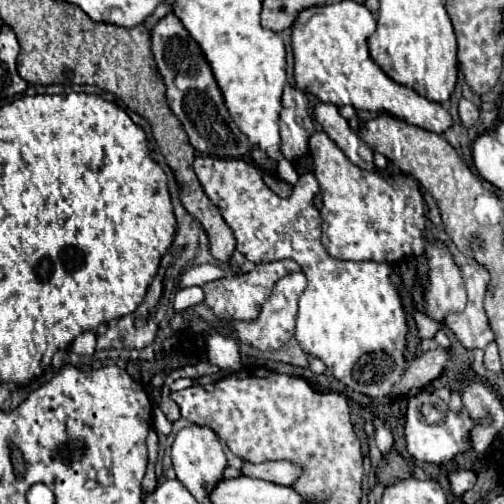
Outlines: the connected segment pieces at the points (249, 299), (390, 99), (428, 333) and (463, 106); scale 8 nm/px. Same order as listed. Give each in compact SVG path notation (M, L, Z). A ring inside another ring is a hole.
M283 259L283 261L273 261L273 263L261 263L257 265L253 271L243 273L239 277L231 277L231 279L217 279L217 281L209 281L203 285L205 291L205 303L207 307L219 317L219 319L233 319L233 321L253 321L259 315L259 309L263 307L263 303L267 301L267 297L271 295L273 285L293 273L293 271L301 271L301 267L291 259Z
M341 1L335 5L309 7L297 15L291 45L295 57L295 83L299 89L313 93L319 101L337 107L351 105L361 111L389 113L405 123L443 133L451 127L451 115L433 101L417 95L413 89L391 81L371 59L367 37L375 31L375 17L365 5Z
M415 311L415 323L417 323L417 335L419 335L419 339L431 339L437 333L437 329L440 329L442 326L441 322L431 321L421 311Z
M461 99L459 101L459 117L461 117L463 127L471 127L479 119L477 105L471 103L471 101L467 101L467 99Z

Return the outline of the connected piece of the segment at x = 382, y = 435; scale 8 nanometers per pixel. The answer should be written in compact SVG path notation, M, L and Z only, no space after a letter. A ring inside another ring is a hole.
M379 423L377 431L375 431L375 443L377 443L377 447L381 449L383 455L391 449L391 445L393 445L393 433L389 431L389 427L385 423Z

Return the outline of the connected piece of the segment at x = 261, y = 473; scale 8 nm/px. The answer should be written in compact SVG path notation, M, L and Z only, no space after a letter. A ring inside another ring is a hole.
M267 461L267 463L245 463L243 475L265 479L277 485L293 485L301 477L301 465L293 461Z

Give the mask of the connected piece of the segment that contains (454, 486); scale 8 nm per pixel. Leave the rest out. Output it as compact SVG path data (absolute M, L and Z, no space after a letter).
M453 469L447 473L447 479L449 479L453 495L463 495L467 489L471 489L475 485L477 475L467 469Z

